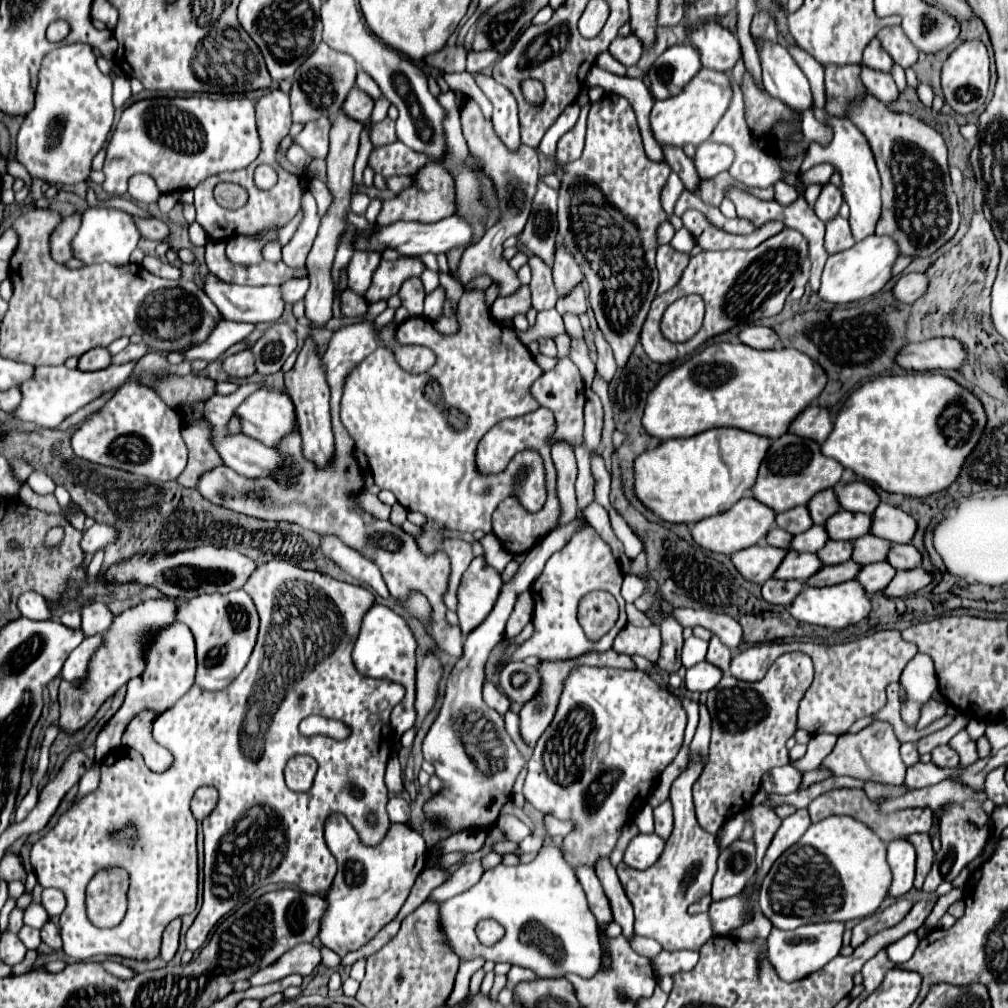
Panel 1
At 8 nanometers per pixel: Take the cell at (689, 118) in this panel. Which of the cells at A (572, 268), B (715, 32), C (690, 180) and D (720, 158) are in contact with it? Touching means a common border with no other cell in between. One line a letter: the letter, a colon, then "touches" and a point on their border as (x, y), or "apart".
A: apart
B: touches (714, 69)
C: touches (672, 145)
D: touches (703, 141)

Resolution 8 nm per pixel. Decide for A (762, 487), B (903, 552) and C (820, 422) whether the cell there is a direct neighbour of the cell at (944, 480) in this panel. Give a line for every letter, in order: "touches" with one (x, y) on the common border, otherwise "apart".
A: touches (830, 457)
B: apart
C: touches (829, 432)

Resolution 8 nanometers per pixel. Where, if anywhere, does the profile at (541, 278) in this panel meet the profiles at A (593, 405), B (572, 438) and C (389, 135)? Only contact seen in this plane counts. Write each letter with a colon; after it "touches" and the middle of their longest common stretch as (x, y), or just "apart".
A: apart
B: apart
C: apart

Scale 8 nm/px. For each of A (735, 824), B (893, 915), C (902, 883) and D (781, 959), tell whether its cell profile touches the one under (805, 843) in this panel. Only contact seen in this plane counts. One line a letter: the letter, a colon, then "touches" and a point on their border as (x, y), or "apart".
A: apart
B: touches (869, 914)
C: touches (889, 869)
D: touches (807, 924)

